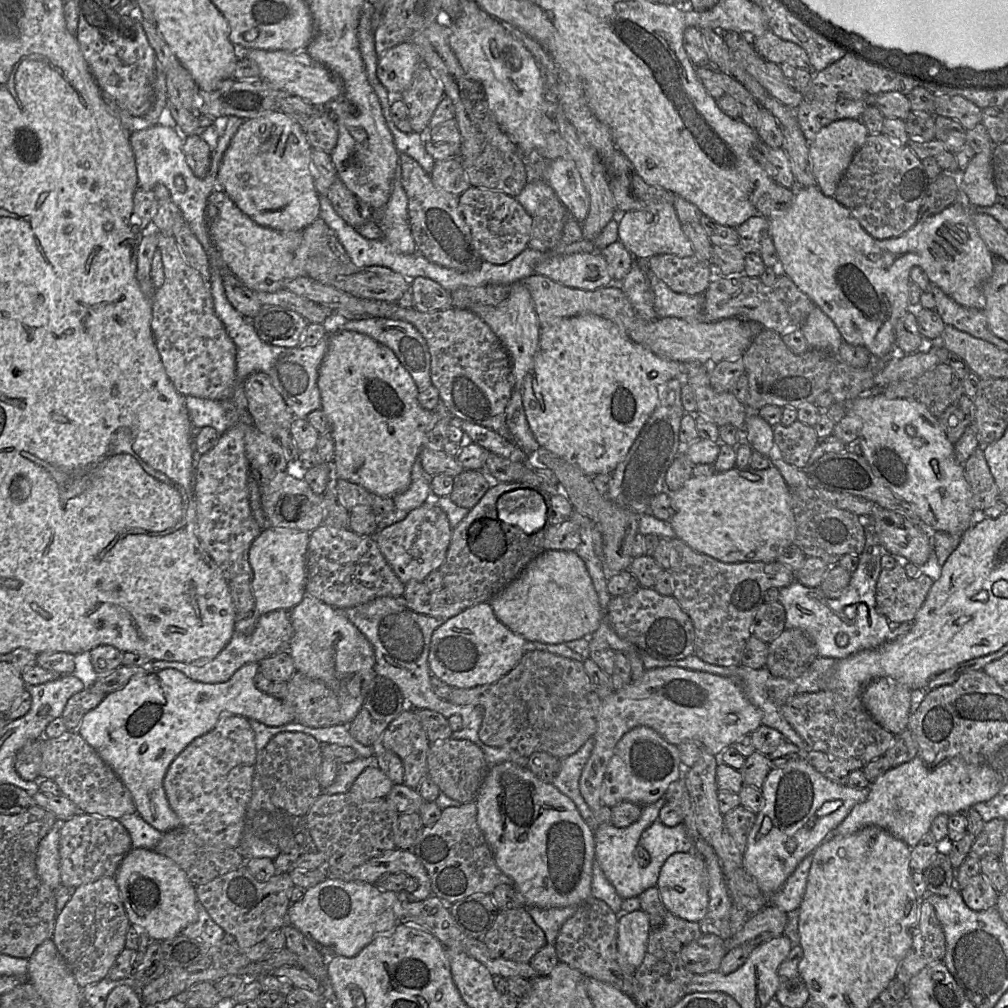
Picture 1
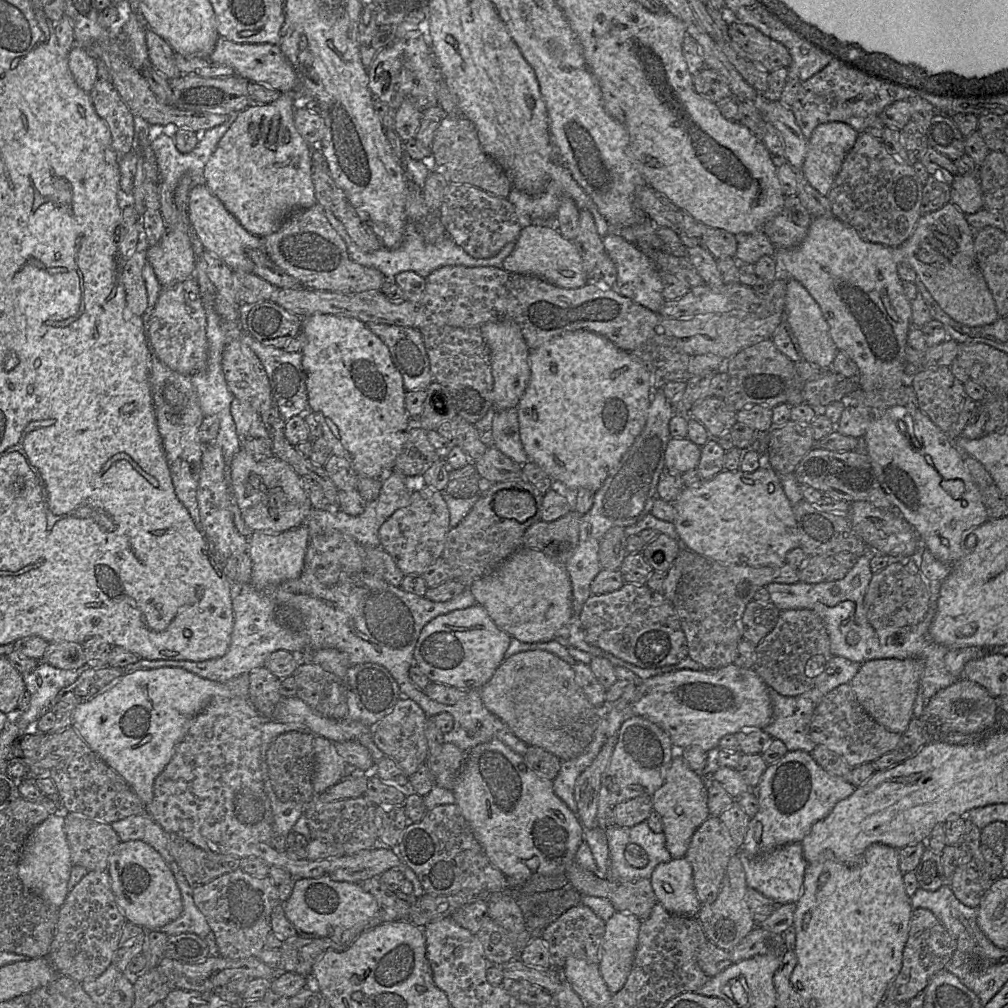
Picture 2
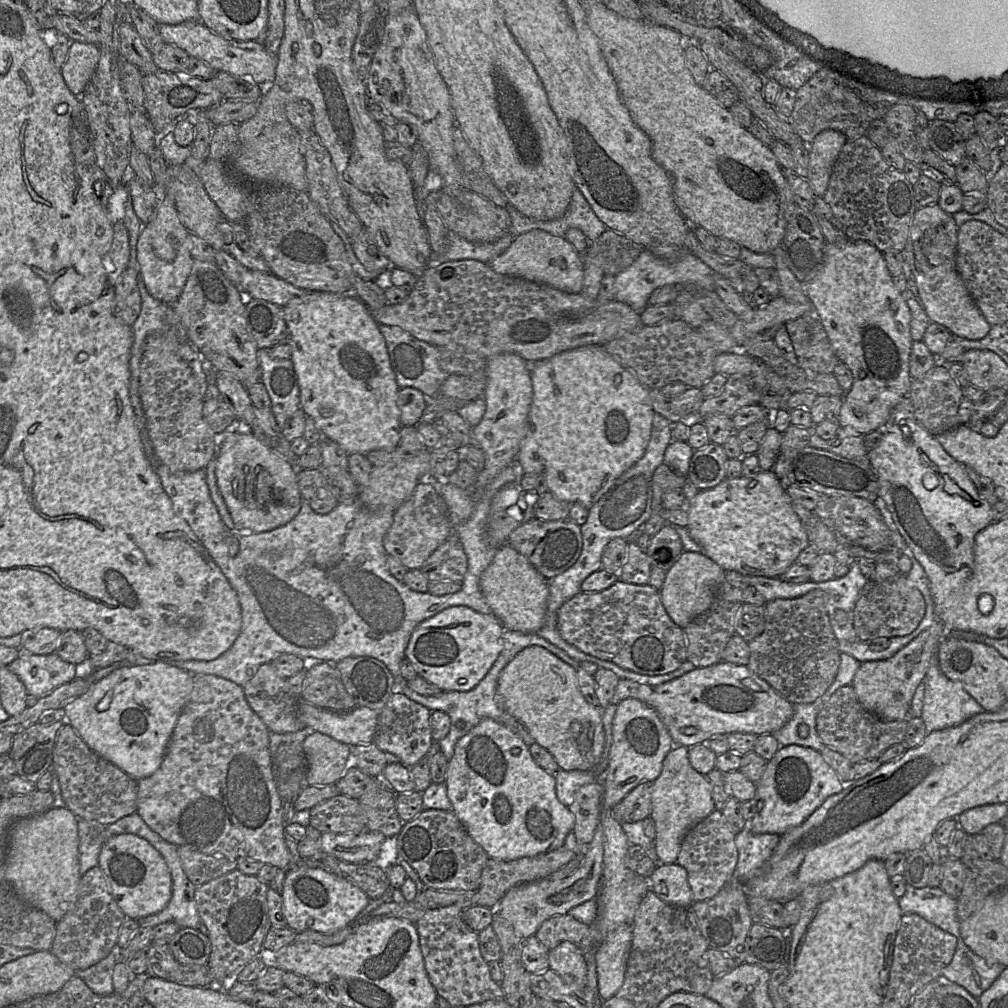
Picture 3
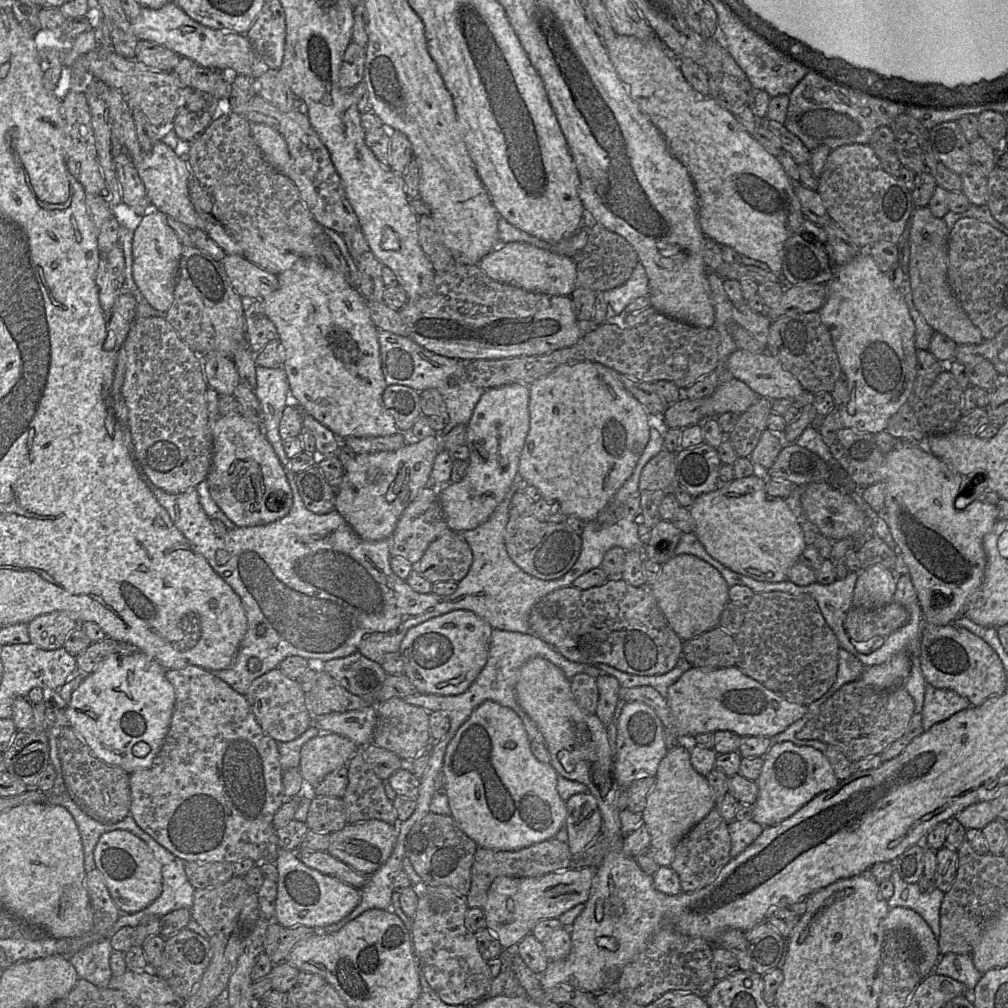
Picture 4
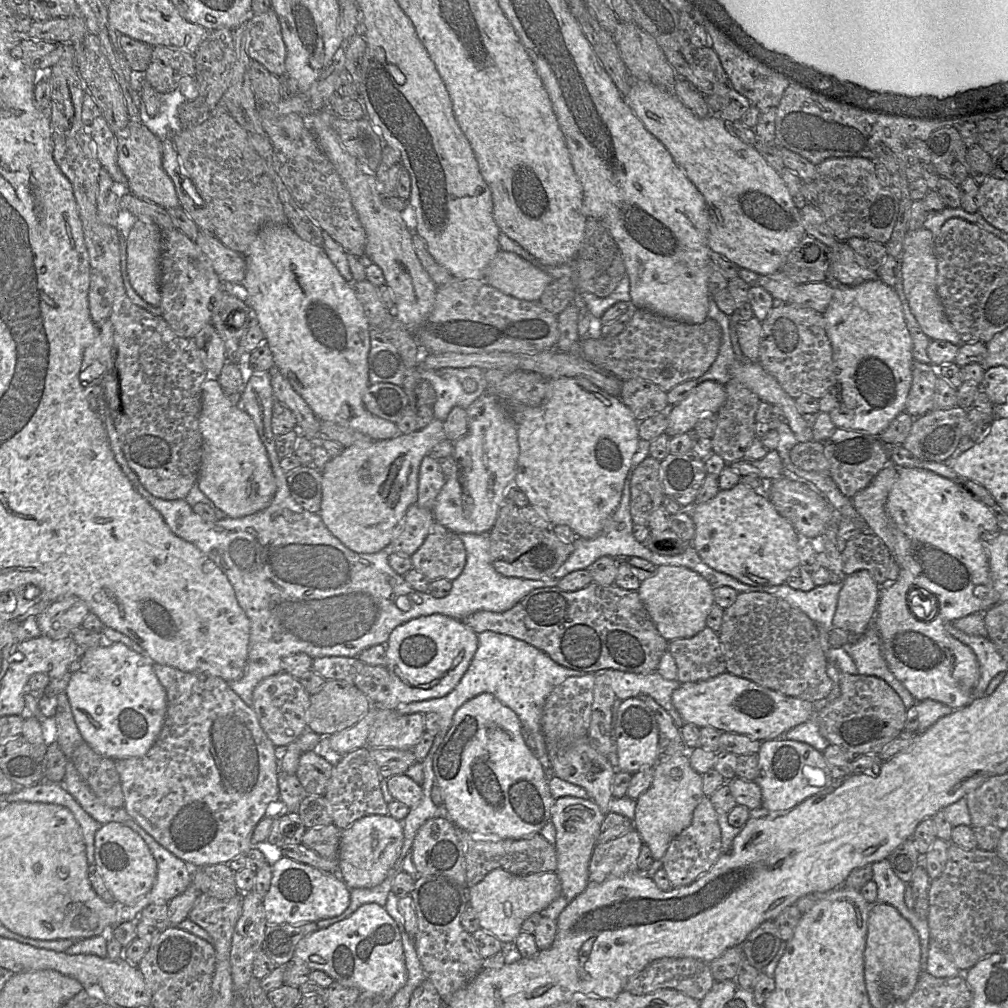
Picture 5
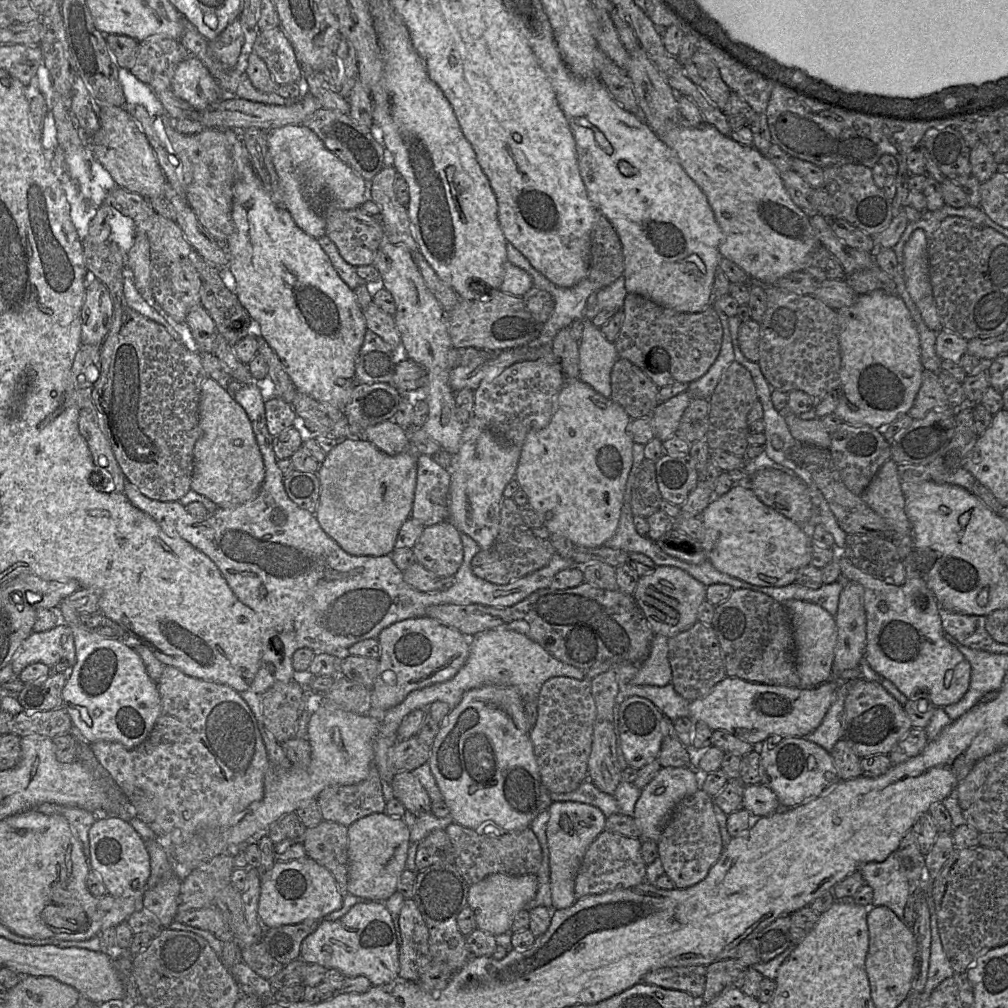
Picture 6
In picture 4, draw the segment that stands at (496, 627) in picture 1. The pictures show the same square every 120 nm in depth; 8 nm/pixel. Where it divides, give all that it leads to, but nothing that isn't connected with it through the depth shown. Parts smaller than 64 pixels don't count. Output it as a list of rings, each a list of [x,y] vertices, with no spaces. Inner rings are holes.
[[[453,610],[410,628],[399,650],[404,661],[404,675],[421,694],[463,693],[487,662],[492,630],[486,621],[468,610]]]

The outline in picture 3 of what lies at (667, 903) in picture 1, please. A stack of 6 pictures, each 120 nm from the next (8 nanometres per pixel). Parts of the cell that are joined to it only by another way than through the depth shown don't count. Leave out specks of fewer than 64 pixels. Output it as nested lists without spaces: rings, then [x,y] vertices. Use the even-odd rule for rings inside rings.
[[[659,864],[649,878],[650,890],[662,901],[681,908],[690,908],[693,895],[687,871],[678,864]]]

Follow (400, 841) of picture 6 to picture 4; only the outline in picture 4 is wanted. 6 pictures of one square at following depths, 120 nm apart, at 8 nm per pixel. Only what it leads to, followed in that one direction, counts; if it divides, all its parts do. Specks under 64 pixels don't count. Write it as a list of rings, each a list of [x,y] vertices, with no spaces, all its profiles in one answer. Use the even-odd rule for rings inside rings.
[[[371,819],[347,824],[343,829],[330,833],[328,853],[365,875],[375,873],[391,856],[398,836],[398,825]]]

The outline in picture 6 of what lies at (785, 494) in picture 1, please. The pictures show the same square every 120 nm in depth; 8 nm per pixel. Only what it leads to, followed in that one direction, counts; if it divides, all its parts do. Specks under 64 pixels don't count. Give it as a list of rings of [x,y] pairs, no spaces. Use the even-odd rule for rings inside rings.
[[[735,484],[730,491],[713,498],[700,515],[704,525],[703,545],[707,560],[720,572],[744,582],[764,587],[784,587],[796,581],[798,571],[810,564],[812,558],[811,537],[803,529],[763,504],[755,493]]]

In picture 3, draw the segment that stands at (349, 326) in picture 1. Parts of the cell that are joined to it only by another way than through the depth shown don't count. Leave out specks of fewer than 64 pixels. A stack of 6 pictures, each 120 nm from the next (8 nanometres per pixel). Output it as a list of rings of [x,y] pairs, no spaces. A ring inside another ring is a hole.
[[[379,324],[379,330],[385,339],[391,367],[400,389],[412,387],[420,390],[426,398],[433,397],[449,374],[439,365],[439,348],[419,340],[397,326]]]

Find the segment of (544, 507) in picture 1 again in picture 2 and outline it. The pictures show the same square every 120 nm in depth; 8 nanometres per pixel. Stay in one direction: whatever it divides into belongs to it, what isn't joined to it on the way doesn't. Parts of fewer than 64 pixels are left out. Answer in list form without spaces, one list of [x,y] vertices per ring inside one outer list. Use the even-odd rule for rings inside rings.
[[[501,491],[494,501],[494,511],[501,518],[525,522],[537,512],[535,498],[526,491]]]

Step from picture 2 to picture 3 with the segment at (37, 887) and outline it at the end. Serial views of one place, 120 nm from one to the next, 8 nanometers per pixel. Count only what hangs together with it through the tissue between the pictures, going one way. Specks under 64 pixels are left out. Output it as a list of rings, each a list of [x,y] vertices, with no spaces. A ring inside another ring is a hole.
[[[67,808],[49,810],[15,821],[8,833],[5,878],[15,894],[55,922],[73,908],[82,875],[77,817]]]

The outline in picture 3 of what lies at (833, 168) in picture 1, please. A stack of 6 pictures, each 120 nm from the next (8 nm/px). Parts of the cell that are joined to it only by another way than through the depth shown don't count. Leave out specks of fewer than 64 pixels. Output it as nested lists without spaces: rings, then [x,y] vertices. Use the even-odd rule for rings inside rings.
[[[827,129],[818,133],[808,145],[809,182],[815,197],[822,197],[827,189],[834,163],[846,143],[844,134]]]

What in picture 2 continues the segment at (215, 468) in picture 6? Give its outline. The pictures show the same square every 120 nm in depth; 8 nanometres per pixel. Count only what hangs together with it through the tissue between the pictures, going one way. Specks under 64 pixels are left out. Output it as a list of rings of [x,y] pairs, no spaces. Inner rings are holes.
[[[241,447],[233,457],[229,468],[230,492],[245,524],[252,531],[282,533],[304,523],[312,505],[302,486],[300,476],[289,464],[277,456],[257,460]]]

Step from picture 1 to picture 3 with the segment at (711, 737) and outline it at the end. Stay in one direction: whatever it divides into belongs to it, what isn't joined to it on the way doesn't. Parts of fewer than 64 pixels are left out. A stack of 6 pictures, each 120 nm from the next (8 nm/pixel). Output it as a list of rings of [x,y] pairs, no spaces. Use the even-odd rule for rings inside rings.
[[[724,661],[695,668],[652,688],[648,705],[657,712],[672,740],[687,748],[716,734],[771,734],[782,728],[794,713],[793,704],[747,666]],[[596,780],[582,786],[568,809],[575,818],[572,833],[579,846],[588,846],[594,838],[602,810],[603,783]]]

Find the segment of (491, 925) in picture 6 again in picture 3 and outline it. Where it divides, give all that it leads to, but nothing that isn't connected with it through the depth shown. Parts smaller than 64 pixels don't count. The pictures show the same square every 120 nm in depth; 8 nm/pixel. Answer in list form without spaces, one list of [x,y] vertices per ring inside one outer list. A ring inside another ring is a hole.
[[[599,820],[594,838],[587,846],[583,863],[573,875],[560,880],[543,878],[532,882],[520,883],[504,894],[495,910],[513,925],[516,934],[522,939],[533,936],[541,924],[549,918],[566,914],[572,908],[591,899],[596,899],[601,886],[603,858],[604,833]]]

